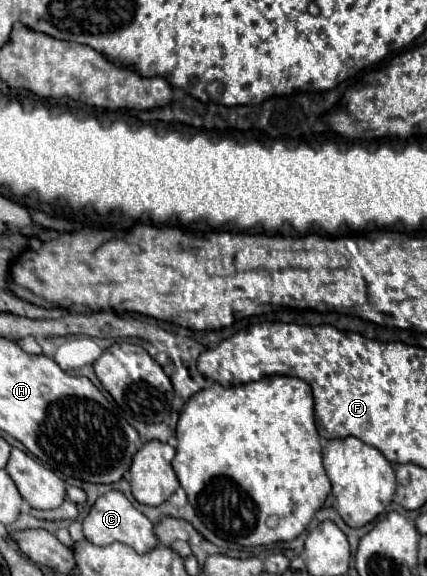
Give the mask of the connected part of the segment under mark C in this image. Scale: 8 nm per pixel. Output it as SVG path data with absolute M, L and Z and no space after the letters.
M108 491L102 497L98 497L96 503L90 507L88 515L82 519L82 529L84 529L86 539L100 547L120 541L120 543L136 549L136 553L148 553L150 549L154 549L158 545L152 523L120 491Z

